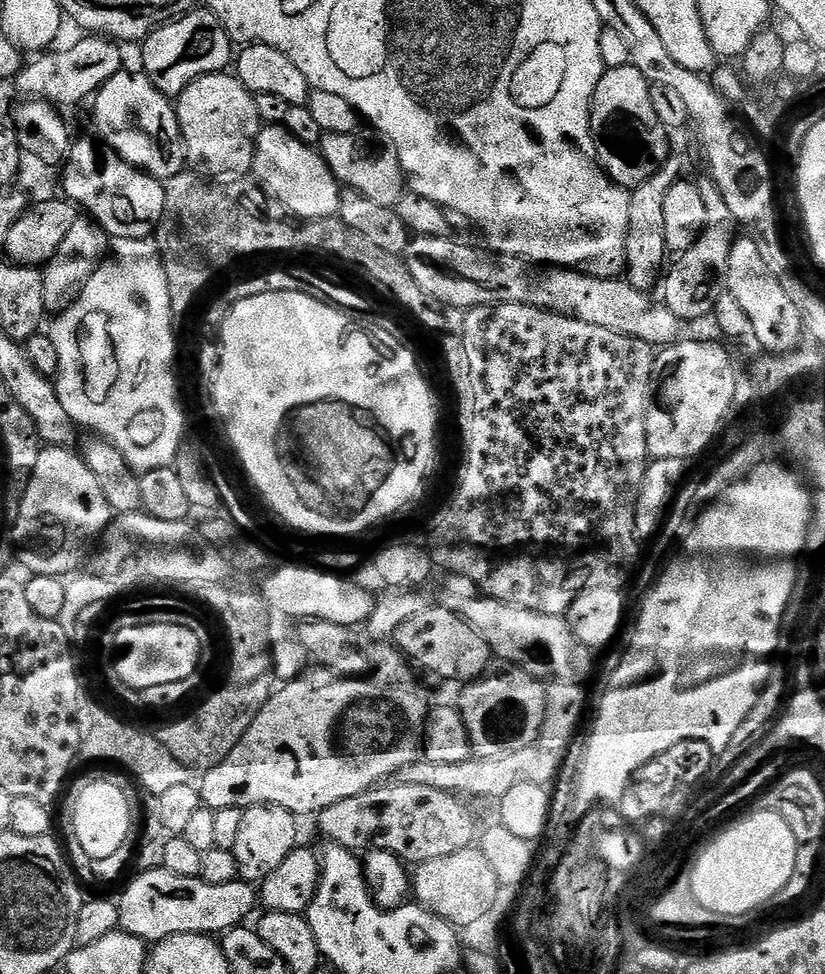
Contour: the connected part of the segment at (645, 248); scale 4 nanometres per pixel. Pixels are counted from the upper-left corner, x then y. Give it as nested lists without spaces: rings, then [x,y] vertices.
[[[676,154],[669,155],[667,160],[642,182],[642,186],[631,189],[630,192],[630,226],[626,230],[626,250],[624,251],[624,267],[626,269],[626,279],[635,288],[652,290],[657,287],[662,273],[666,268],[664,256],[669,255],[666,246],[666,193],[670,186],[682,178],[680,172],[680,160]]]

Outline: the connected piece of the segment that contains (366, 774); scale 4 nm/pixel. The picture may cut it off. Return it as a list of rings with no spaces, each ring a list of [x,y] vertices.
[[[309,667],[303,676],[277,687],[258,718],[250,722],[250,730],[242,734],[238,746],[218,766],[201,775],[204,776],[198,780],[201,805],[217,812],[273,804],[304,818],[311,812],[319,814],[326,806],[334,806],[334,802],[369,792],[395,777],[396,772],[421,755],[422,733],[430,711],[427,694],[404,683],[388,682],[381,686],[372,678],[337,676],[328,668]]]

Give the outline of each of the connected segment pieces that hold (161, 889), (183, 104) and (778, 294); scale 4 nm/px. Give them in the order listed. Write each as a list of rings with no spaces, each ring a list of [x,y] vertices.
[[[155,866],[149,872],[136,876],[118,896],[120,905],[119,931],[134,934],[145,942],[164,940],[174,934],[202,934],[215,937],[231,928],[239,928],[255,908],[258,908],[258,892],[247,880],[237,878],[222,886],[194,878],[181,878],[170,874],[163,866]]]
[[[215,72],[190,82],[190,86],[186,86],[186,90],[182,90],[182,94],[175,97],[174,107],[180,133],[184,139],[187,159],[191,163],[193,160],[197,164],[195,167],[201,173],[211,174],[216,178],[240,178],[243,172],[251,173],[256,153],[256,139],[261,130],[262,121],[258,118],[255,95],[249,92],[245,84],[237,80],[235,75]]]
[[[745,234],[737,235],[736,241],[730,246],[726,291],[734,294],[734,299],[740,303],[742,310],[746,310],[752,336],[765,348],[765,353],[789,353],[801,343],[805,335],[802,314],[779,284],[778,278],[767,269],[763,254],[758,252],[754,242]]]

